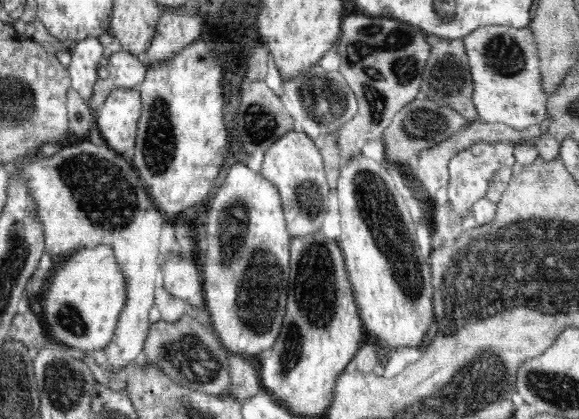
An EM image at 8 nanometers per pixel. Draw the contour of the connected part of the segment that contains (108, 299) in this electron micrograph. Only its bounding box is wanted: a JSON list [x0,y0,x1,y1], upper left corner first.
[37,245,127,354]

